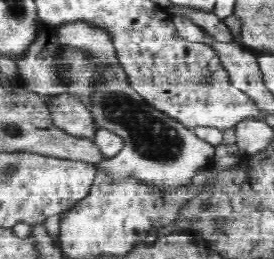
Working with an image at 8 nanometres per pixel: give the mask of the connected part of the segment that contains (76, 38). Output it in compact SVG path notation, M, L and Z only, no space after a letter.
M82 24L61 25L59 30L61 43L75 49L90 62L90 85L85 101L92 124L118 136L124 144L117 157L103 160L96 167L109 169L113 175L133 173L147 183L174 187L186 183L199 165L213 158L216 145L201 140L191 127L158 110L133 89L105 33Z

